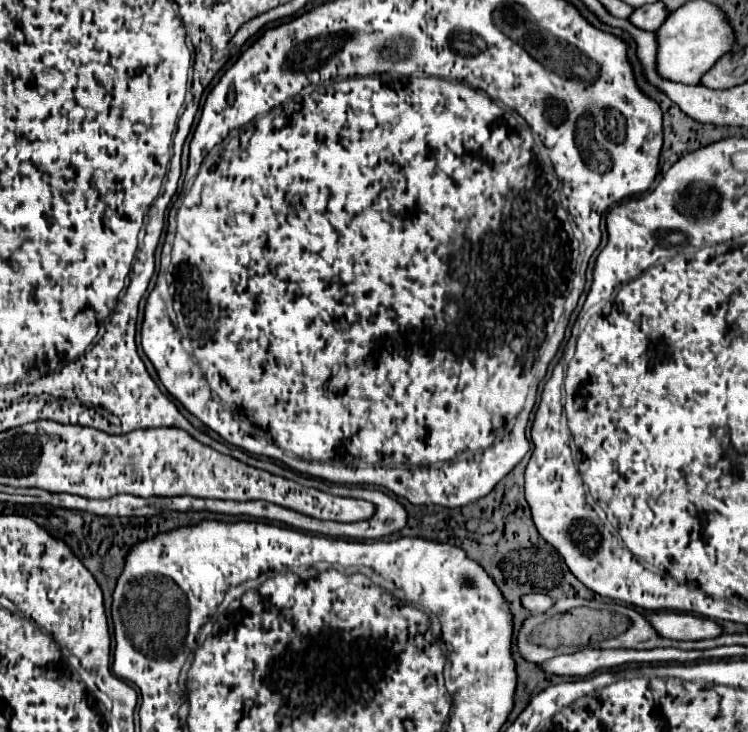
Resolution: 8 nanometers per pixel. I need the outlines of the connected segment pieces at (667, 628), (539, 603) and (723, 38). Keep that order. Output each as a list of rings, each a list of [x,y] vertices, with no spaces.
[[[653,612],[645,614],[645,618],[659,636],[671,640],[705,640],[705,638],[715,638],[723,632],[713,620],[693,614]]]
[[[525,594],[521,596],[521,606],[531,614],[539,614],[547,610],[547,606],[551,606],[551,598],[545,594]]]
[[[687,2],[673,10],[655,30],[657,36],[657,72],[661,78],[679,84],[699,84],[701,76],[727,52],[731,52],[731,30],[723,26],[723,14],[707,2]]]

